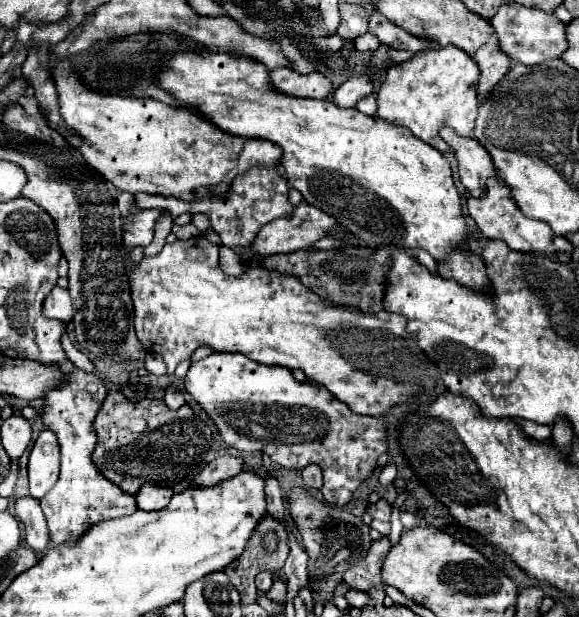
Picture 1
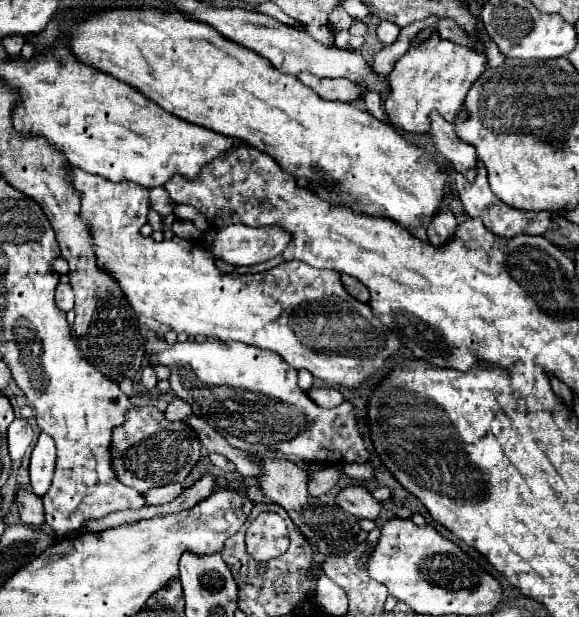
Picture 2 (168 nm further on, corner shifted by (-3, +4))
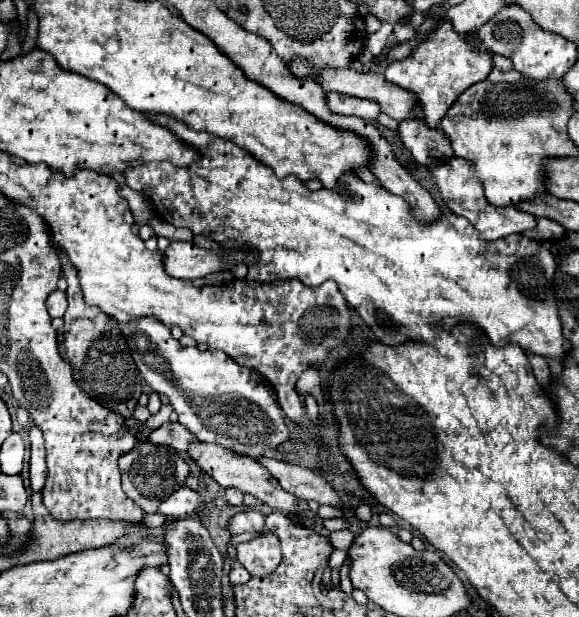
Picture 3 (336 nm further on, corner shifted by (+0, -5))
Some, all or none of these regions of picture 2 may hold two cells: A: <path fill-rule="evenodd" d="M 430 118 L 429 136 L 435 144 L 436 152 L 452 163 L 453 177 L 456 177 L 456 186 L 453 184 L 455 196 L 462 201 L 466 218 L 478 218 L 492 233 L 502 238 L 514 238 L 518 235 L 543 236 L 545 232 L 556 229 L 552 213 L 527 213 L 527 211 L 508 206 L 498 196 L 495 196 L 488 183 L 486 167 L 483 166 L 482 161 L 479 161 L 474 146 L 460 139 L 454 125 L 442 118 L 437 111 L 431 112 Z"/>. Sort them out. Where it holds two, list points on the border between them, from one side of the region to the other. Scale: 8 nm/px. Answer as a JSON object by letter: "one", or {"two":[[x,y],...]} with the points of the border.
{"A":{"two":[[479,161],[476,166],[475,177],[472,181],[470,182],[459,172],[454,174]]}}

